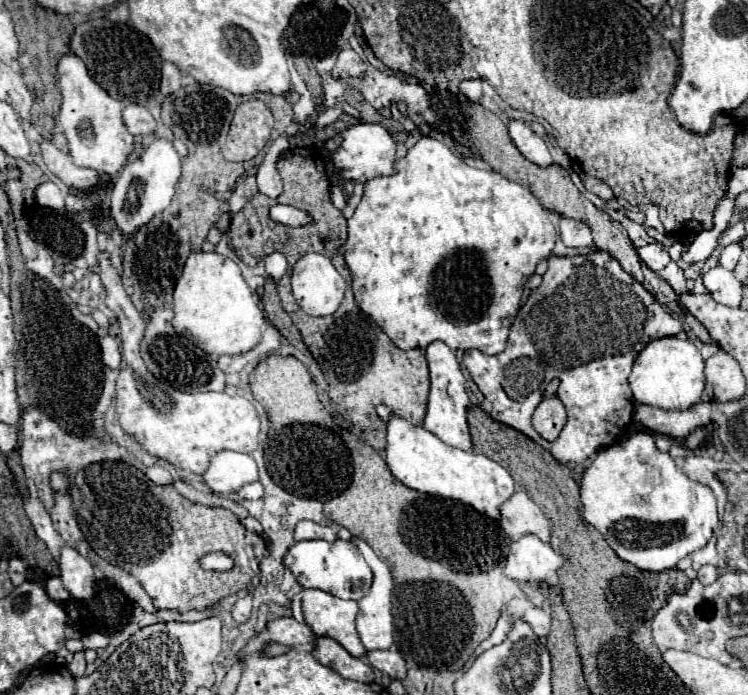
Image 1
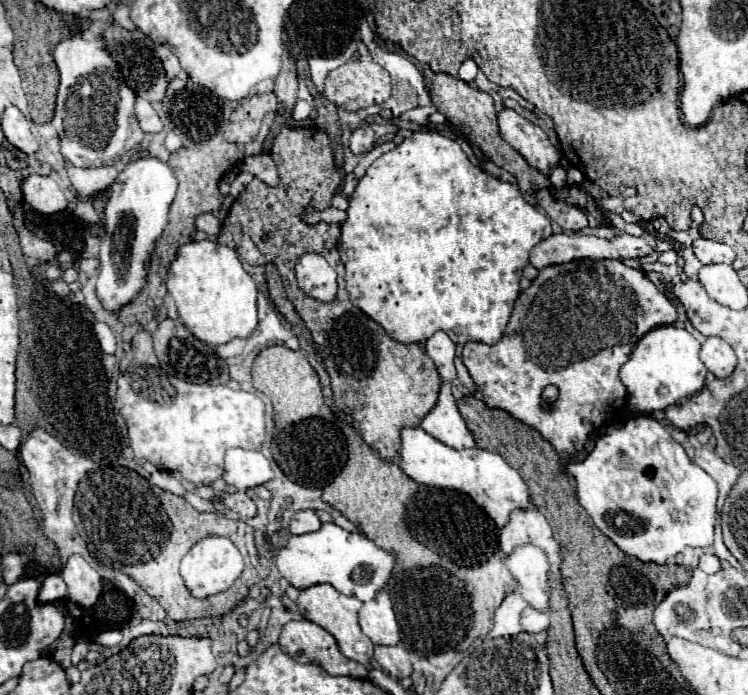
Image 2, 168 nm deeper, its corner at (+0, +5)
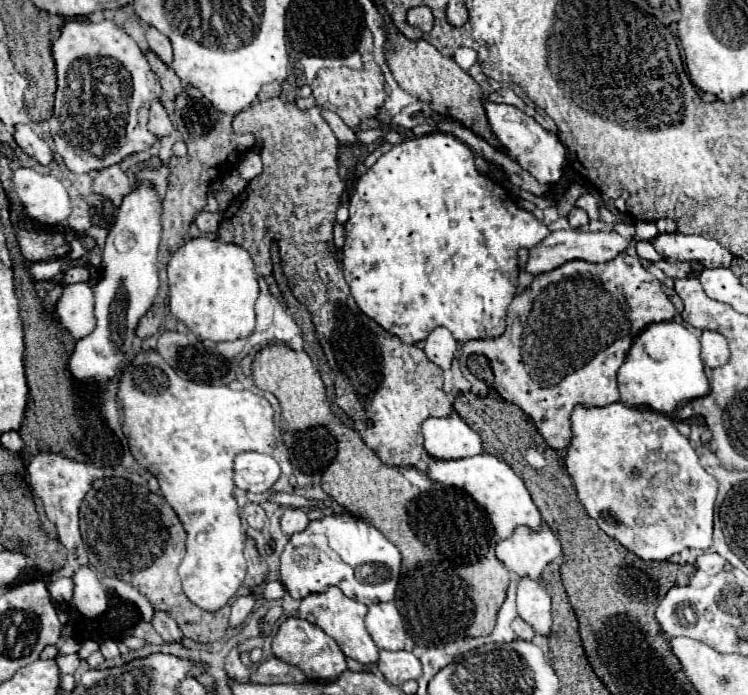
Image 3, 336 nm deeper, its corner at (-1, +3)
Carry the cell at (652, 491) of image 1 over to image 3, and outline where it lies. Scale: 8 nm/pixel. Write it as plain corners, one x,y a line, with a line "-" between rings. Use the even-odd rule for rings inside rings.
621,402
601,408
579,404
571,412
571,432
573,438
567,448
565,468
587,514
605,534
619,540
629,552
643,560
667,560
678,554
680,560
676,564
681,565
695,563
703,550
711,546
717,480
701,468
689,440
679,434
667,414
645,408
629,408

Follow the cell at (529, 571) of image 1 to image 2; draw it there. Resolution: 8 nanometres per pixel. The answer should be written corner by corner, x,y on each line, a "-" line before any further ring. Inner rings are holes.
534,544
518,546
510,556
506,556
506,566
520,584
524,600
536,610
546,610
550,596
548,586
550,562
546,552

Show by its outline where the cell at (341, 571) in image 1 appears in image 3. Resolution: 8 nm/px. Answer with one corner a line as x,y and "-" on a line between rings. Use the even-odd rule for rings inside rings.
287,508
279,524
285,534
293,534
281,554
281,582
295,600
319,594
327,586
337,586
345,596
367,606
381,602
395,604
401,552
375,526
349,512
309,522
305,510
301,508

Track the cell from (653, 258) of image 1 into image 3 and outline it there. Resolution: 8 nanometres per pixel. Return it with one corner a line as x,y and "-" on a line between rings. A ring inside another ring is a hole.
559,230
551,232
545,240
535,244
529,250
529,260
525,272
529,274
543,274
549,272
569,260
587,260
587,262
605,262
617,256
627,248
627,240
617,232
581,232
581,230

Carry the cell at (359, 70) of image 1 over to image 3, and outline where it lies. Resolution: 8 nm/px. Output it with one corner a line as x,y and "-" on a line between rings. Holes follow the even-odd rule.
369,30
363,32
359,54
363,60
363,70
349,70
347,67
326,68
320,70
313,85
313,98
315,106
309,110
297,108
293,102
285,102
279,98
271,98
267,102
259,102
243,112
239,112
233,120
233,130
237,134
251,132
255,138
263,142
261,158
263,158
263,174
253,178
247,188
241,193
241,208
237,214
231,216
231,222
221,222
217,234
225,243
241,244
249,254
253,256
255,270
259,272
259,266
271,266
269,258
269,244
271,240
277,240
283,272
289,280
289,288
297,296
297,300
307,306
311,312
317,338
323,346
323,352
329,360
329,366
335,372
335,404
345,410
355,420
355,430
361,434
363,442
377,452
377,456
389,464
389,466
401,466
409,468
415,466
425,450
423,450
423,436
421,436
421,424
427,418
445,418
453,412
453,406
449,404
445,392
443,392
443,370
437,364
431,364
425,356
425,352
417,346
405,346
399,342
399,338
389,336
379,324
369,320
365,316
351,292
347,282
343,282
343,270
337,262
337,250
333,246
333,224
335,224
335,212
339,207
339,198
345,190
345,182
339,178
337,172
337,156
339,156
339,142
335,134
331,132
329,124
323,118
323,110
335,112
349,128
359,126
361,120
373,118
379,108
383,106
387,92
385,92
385,78
381,76
381,70
377,68
373,60
373,36

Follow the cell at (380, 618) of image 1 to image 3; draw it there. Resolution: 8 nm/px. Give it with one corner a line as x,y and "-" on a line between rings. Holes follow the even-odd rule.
381,602
381,604
369,606
365,624
377,648
383,648
383,650
405,648
405,642
407,642
405,624
393,602
387,602
387,604

